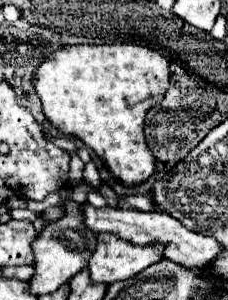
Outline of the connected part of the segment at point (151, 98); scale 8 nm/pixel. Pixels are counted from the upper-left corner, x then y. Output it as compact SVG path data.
M102 43L102 45L64 45L48 55L34 75L34 89L42 101L46 119L62 133L84 141L124 185L144 183L154 173L154 155L144 141L144 115L164 99L170 81L168 59L136 43Z

